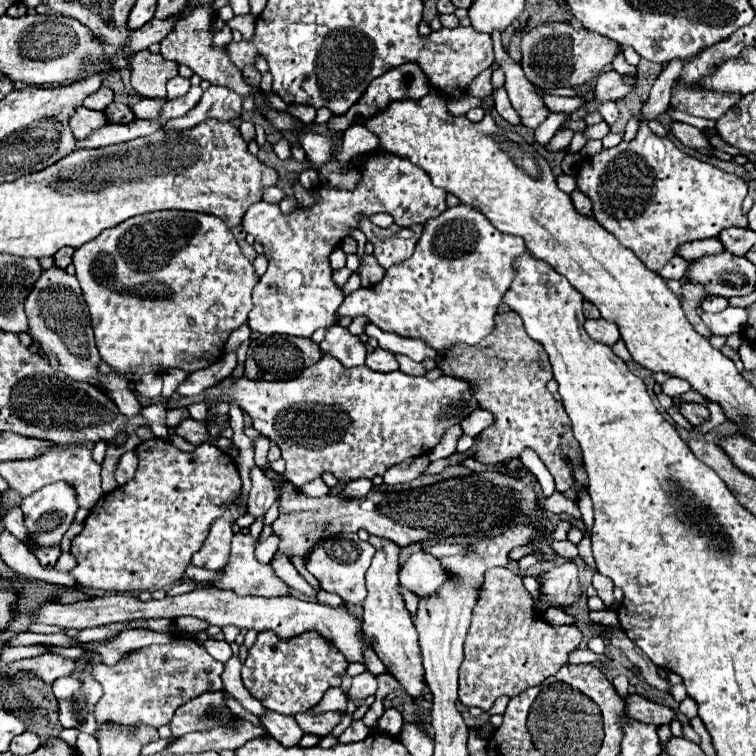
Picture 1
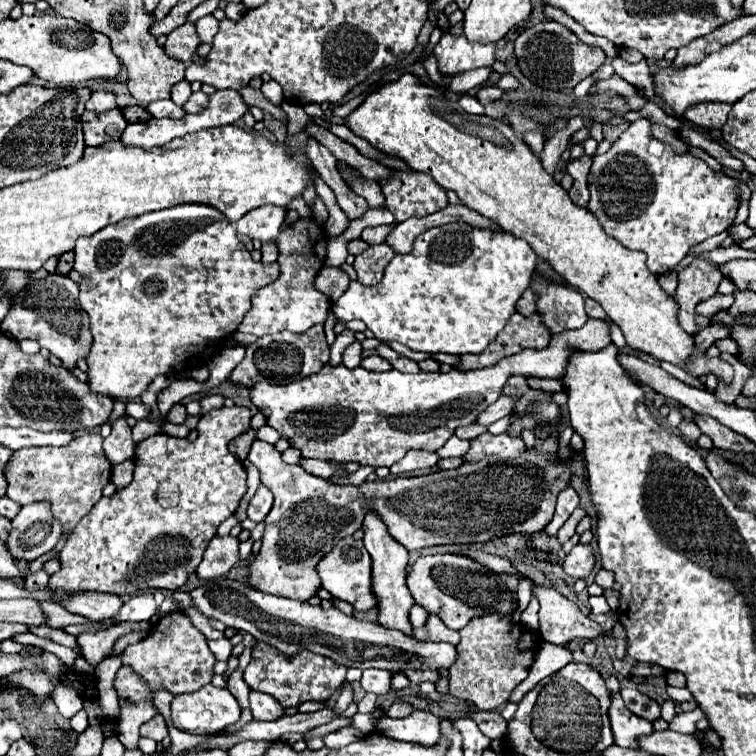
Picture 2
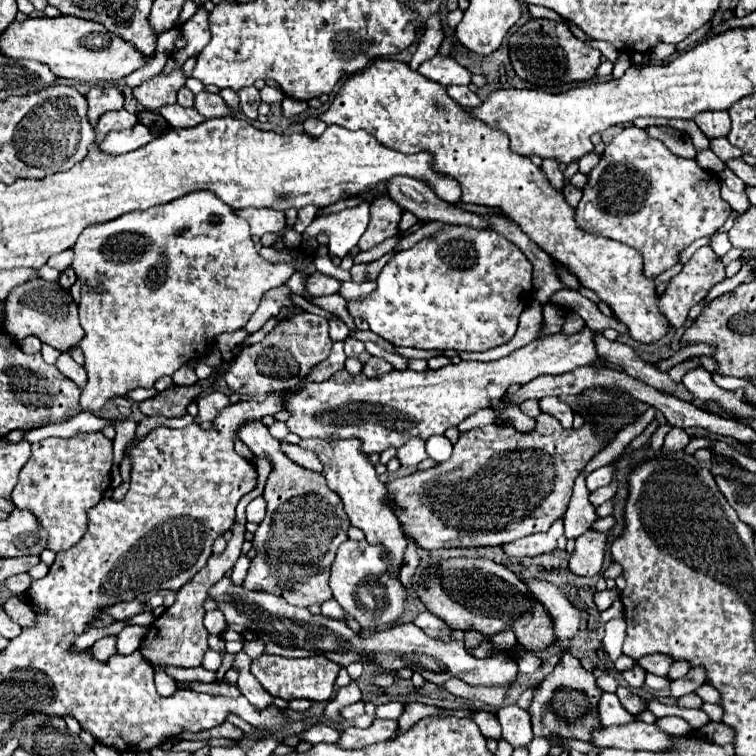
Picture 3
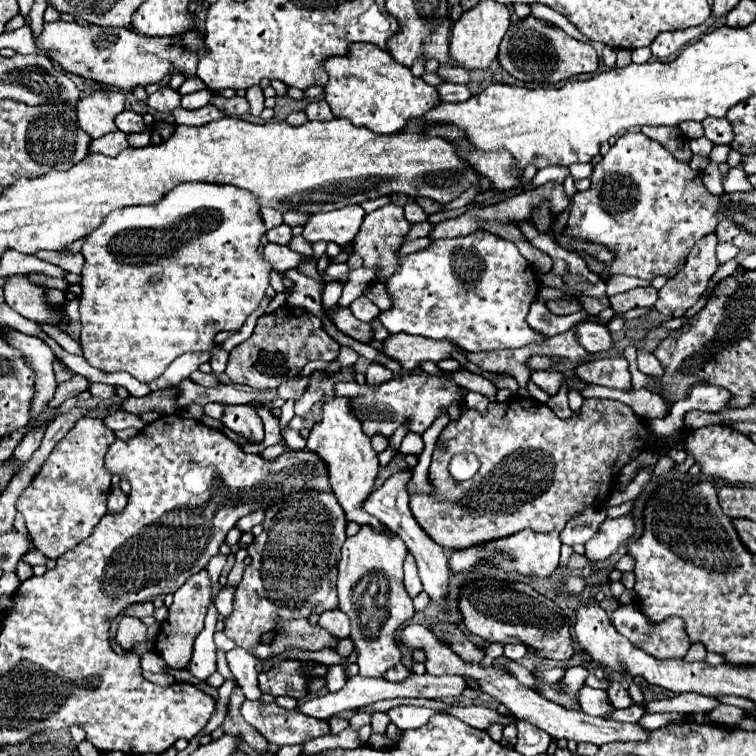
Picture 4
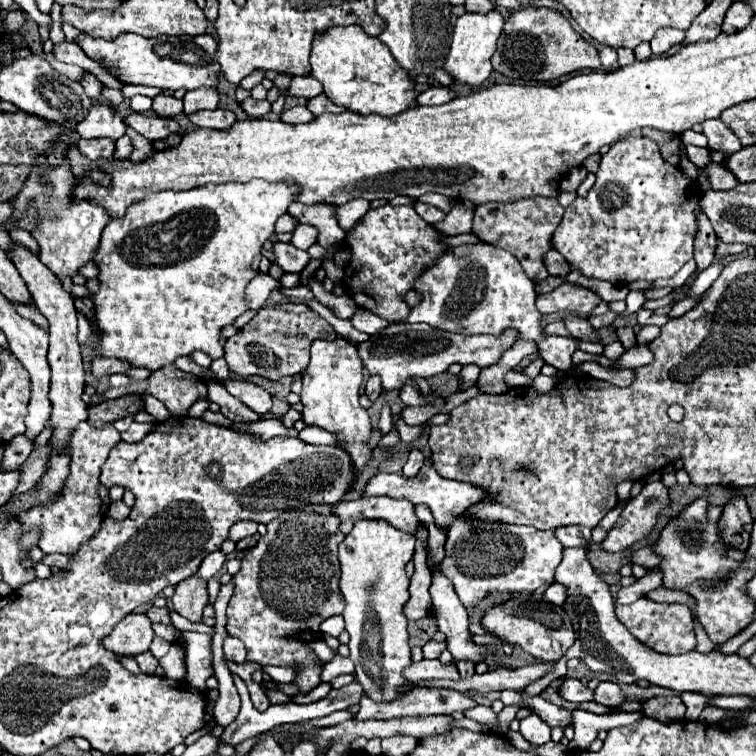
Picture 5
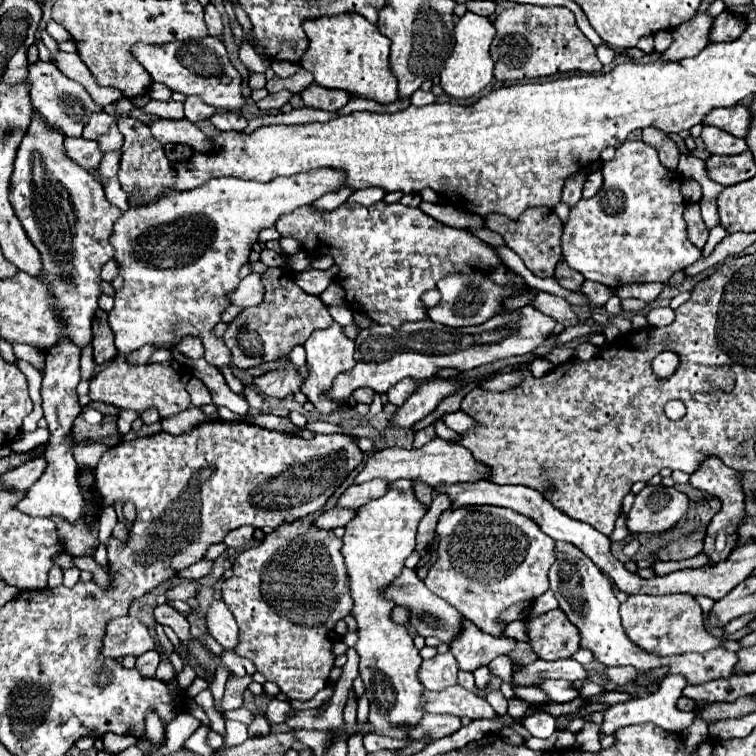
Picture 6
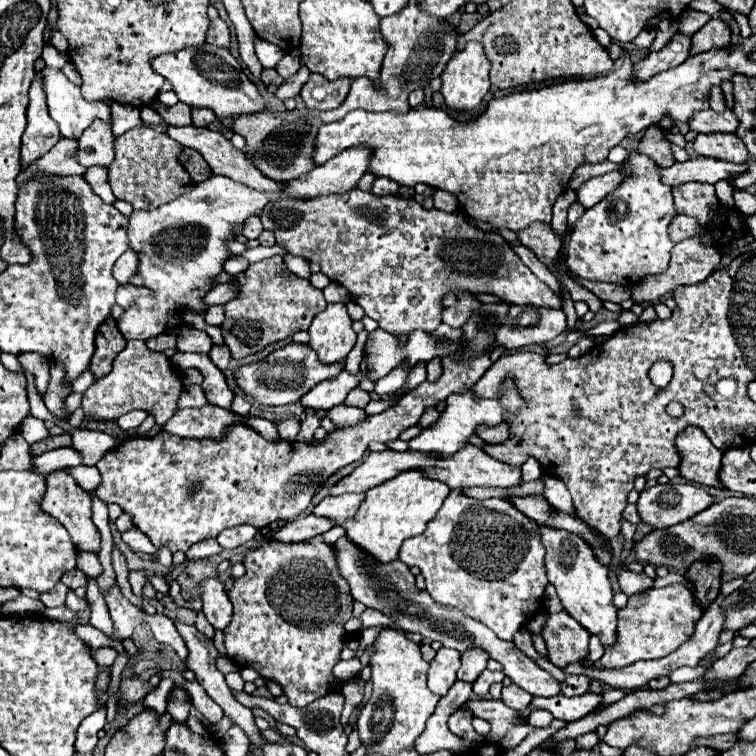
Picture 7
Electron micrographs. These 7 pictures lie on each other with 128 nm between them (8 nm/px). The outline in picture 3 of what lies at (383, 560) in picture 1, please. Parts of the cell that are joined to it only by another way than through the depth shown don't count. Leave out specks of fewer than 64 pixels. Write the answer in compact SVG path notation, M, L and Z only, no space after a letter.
M308 438L308 440L300 440L298 446L306 450L314 450L318 454L318 458L324 464L324 476L328 480L328 488L332 488L342 498L352 526L360 528L366 534L368 544L380 544L384 548L384 556L388 556L388 572L392 572L392 576L398 578L408 540L400 528L398 518L384 504L386 486L376 478L374 466L368 462L368 456L360 452L360 442L354 438L334 440L334 442L320 440L320 438Z

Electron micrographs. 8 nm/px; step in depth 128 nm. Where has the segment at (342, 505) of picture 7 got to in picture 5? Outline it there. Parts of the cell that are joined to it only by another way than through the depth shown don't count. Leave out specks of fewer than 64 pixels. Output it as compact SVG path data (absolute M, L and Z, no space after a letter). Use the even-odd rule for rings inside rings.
M424 464L418 472L418 476L414 478L404 478L404 476L398 476L398 474L376 474L368 486L366 486L366 492L364 496L390 496L390 498L406 498L410 500L412 504L426 504L430 506L432 514L434 514L434 520L436 524L446 524L446 522L452 522L456 516L460 516L460 512L464 512L466 508L470 508L472 504L478 504L486 498L486 490L480 490L472 484L466 484L466 482L456 482L456 480L446 480L446 478L440 478L436 474L434 468L428 468L428 464ZM564 526L564 528L556 528L556 538L562 542L564 548L572 548L572 546L588 546L592 536L590 528L584 526Z

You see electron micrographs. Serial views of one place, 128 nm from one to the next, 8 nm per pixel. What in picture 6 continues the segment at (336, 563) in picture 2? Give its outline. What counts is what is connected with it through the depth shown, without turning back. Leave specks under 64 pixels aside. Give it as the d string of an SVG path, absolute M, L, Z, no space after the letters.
M396 480L382 498L376 498L358 510L358 516L346 524L346 534L342 538L348 588L354 600L350 614L358 624L358 642L354 650L360 656L360 676L370 700L368 722L374 726L376 734L394 738L408 736L402 728L404 722L416 724L424 716L424 686L418 680L422 658L414 648L406 626L392 622L392 610L396 604L386 598L386 588L396 576L400 576L404 560L412 554L416 546L416 526L424 514L426 508L416 500L412 482Z

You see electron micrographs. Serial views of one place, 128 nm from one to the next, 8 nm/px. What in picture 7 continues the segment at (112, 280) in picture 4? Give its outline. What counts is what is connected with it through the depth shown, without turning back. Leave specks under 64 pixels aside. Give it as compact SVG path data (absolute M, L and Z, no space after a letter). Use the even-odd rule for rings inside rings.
M348 148L322 166L314 166L300 178L282 182L284 194L290 198L316 198L324 194L344 194L356 186L370 162L368 148ZM212 176L200 184L192 186L192 192L182 194L180 198L162 204L154 210L134 210L130 214L128 224L128 246L134 250L140 258L138 274L144 278L144 288L152 290L154 296L150 298L136 298L136 302L124 310L124 314L116 320L118 330L126 340L148 340L152 336L158 336L166 332L168 321L179 317L185 312L194 312L204 316L208 310L208 304L202 302L208 290L212 290L218 282L218 274L224 270L224 262L232 258L232 252L226 244L226 240L232 240L242 234L244 222L250 216L260 216L262 208L270 202L270 198L264 192L256 192L244 184L238 184L226 176ZM212 346L212 350L208 352L210 354L210 358L212 358L212 362L220 368L220 370L226 370L228 368L228 362L230 362L230 352L228 352L228 346Z

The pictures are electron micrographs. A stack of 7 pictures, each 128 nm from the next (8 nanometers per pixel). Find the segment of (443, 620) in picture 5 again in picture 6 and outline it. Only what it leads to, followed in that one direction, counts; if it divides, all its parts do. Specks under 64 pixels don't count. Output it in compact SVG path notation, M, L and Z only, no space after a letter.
M468 620L468 624L464 624L464 632L460 632L456 640L452 640L450 652L458 660L460 670L474 672L480 666L488 666L496 656L508 654L510 650L514 650L514 646L516 640L484 634Z

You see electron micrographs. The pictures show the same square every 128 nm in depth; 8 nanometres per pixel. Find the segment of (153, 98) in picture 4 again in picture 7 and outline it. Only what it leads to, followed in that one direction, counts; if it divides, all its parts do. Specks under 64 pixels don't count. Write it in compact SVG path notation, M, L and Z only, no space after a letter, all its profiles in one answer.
M154 102L154 106L152 106L160 116L162 116L162 120L166 122L166 124L170 124L170 126L188 126L188 124L192 124L190 120L190 106L188 104L184 104L184 102L178 102L176 106L164 106L162 102Z

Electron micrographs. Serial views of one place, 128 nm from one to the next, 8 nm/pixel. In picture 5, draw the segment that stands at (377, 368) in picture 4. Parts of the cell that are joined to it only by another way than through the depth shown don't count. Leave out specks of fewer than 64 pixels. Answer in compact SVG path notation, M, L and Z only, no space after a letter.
M370 376L366 382L366 396L374 402L380 396L380 376Z

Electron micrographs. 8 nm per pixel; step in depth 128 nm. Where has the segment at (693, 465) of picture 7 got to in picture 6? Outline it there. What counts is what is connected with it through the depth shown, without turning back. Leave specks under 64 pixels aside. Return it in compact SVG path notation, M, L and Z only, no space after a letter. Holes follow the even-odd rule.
M710 458L710 460L706 460L692 476L690 476L690 484L694 486L694 488L700 488L700 490L706 490L706 492L710 492L712 496L718 496L720 498L720 502L722 502L722 508L720 508L720 512L712 518L712 522L708 524L708 530L706 530L706 540L704 540L704 552L712 558L712 564L716 564L716 562L720 562L720 560L726 560L728 558L728 554L736 548L736 542L738 542L738 526L744 522L744 518L746 518L746 512L744 512L744 500L746 500L746 496L744 496L744 490L742 490L742 484L740 484L740 476L738 476L738 472L734 472L732 468L728 468L728 466L724 466L718 458ZM720 528L726 528L726 532L728 532L728 544L726 544L726 548L722 550L722 552L716 552L716 548L714 548L714 540L716 540L716 532L720 530Z

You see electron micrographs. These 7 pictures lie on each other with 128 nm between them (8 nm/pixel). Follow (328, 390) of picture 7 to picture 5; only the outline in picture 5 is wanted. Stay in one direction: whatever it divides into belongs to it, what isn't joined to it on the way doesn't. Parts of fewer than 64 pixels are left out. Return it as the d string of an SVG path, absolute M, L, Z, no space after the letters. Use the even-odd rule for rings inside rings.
M400 322L400 324L390 324L380 334L370 336L368 342L362 342L358 346L358 354L364 366L370 370L370 374L382 376L382 390L394 390L394 388L404 386L406 380L414 376L418 378L436 376L454 362L462 366L476 364L480 368L496 364L502 352L508 350L516 340L518 340L518 334L508 332L508 330L502 336L464 336L464 334L436 330L428 324L402 324ZM387 404L384 405L383 409L381 410L380 421L378 424L378 429L382 433L382 435L386 435L392 429L392 417L391 417L391 410Z

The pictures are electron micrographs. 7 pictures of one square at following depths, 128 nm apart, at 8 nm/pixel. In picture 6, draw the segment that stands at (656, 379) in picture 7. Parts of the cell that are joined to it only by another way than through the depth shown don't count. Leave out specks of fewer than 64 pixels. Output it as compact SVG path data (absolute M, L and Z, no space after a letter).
M662 352L660 356L654 358L652 362L652 368L654 368L654 374L658 378L668 378L678 366L678 356L672 354L672 352Z

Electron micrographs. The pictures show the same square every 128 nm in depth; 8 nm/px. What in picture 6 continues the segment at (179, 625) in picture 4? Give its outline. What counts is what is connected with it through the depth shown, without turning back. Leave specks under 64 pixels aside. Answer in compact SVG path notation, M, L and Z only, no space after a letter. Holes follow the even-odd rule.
M182 582L176 588L170 588L166 592L166 598L168 600L188 600L188 598L194 598L196 594L198 594L196 582ZM160 660L160 666L158 666L158 670L156 670L156 678L162 680L162 682L170 682L172 678L176 678L176 670L174 670L172 662Z

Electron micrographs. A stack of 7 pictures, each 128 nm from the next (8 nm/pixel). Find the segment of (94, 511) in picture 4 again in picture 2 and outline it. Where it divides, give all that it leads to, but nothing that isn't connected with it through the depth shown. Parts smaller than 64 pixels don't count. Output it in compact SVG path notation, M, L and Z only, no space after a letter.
M84 432L74 438L68 446L42 446L42 448L20 448L8 460L4 478L8 480L6 496L20 506L32 504L36 500L48 500L52 504L52 514L62 522L62 536L66 536L74 526L92 510L100 500L102 488L110 482L112 464L102 450L102 436L98 432Z

